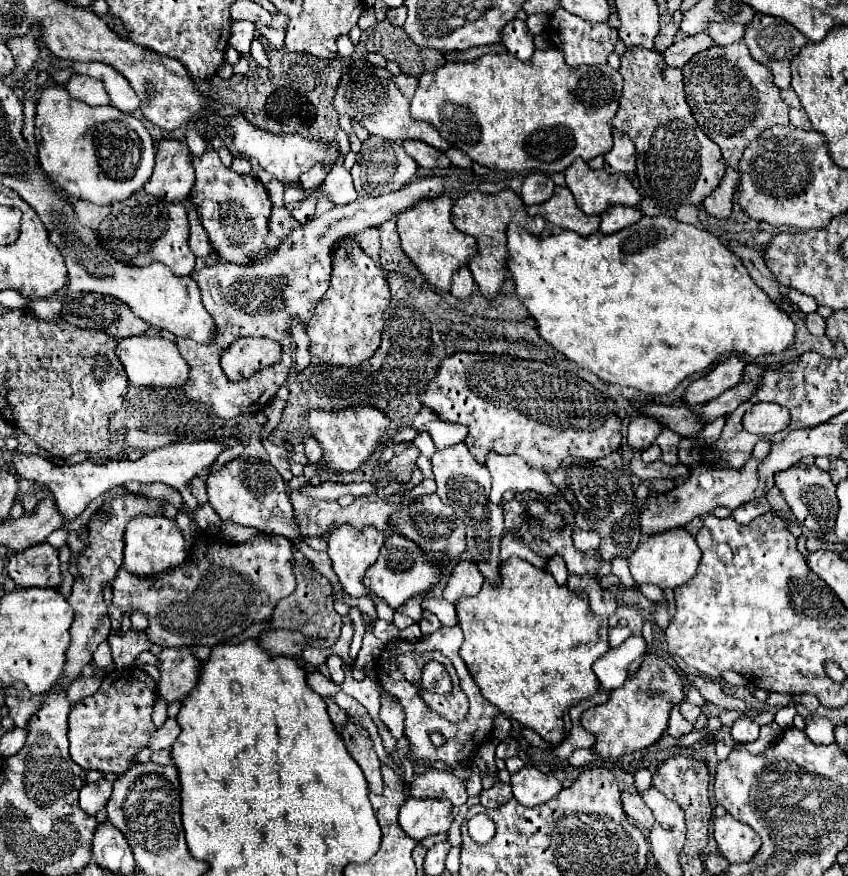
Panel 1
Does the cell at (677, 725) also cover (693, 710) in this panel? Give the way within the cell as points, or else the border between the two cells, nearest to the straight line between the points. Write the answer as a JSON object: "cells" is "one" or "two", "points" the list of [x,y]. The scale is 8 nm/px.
{"cells":"two","points":[[679,704],[681,714],[690,723],[693,724]]}

